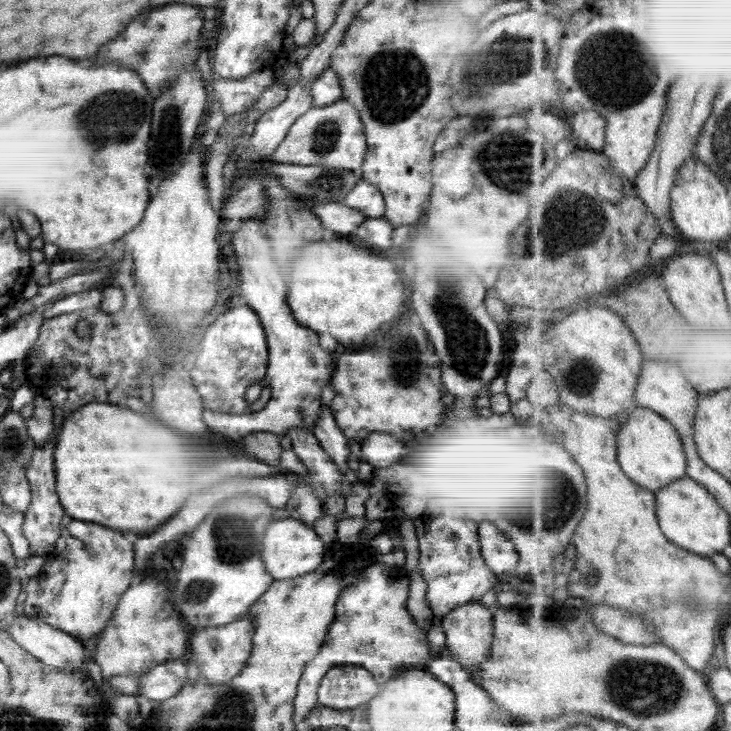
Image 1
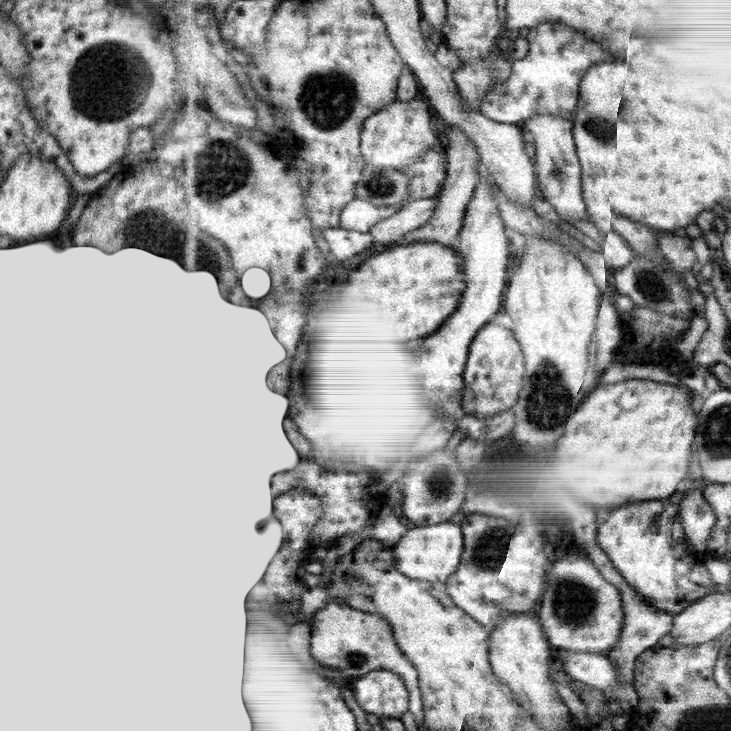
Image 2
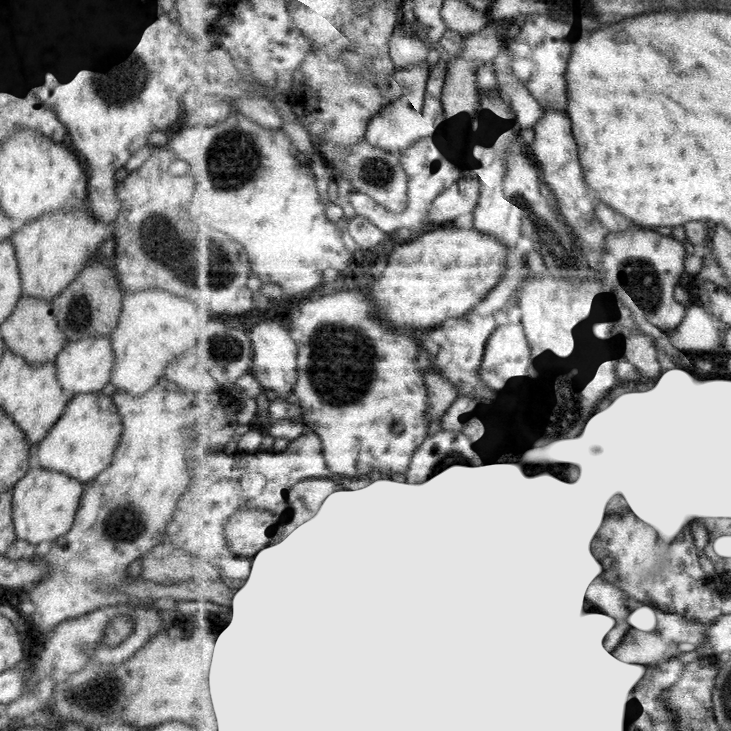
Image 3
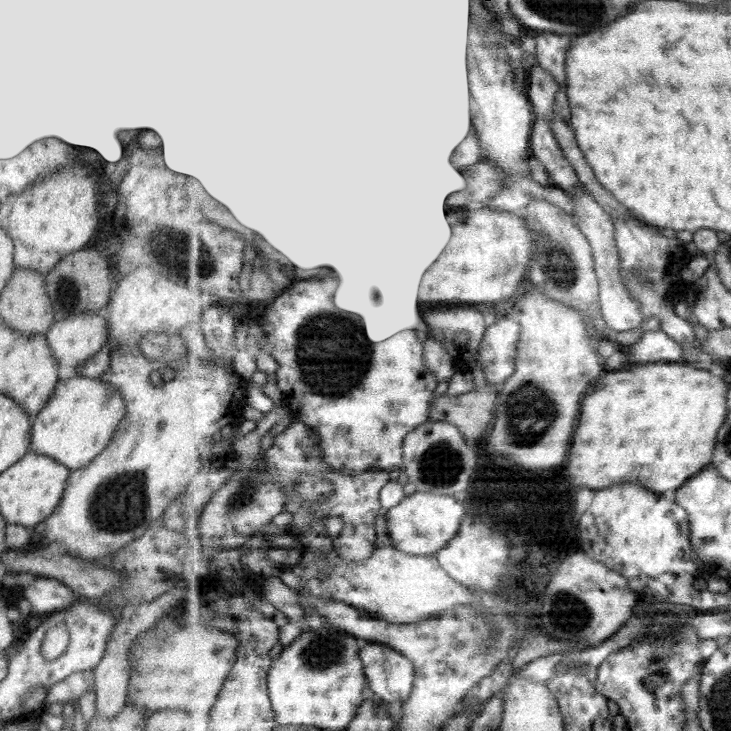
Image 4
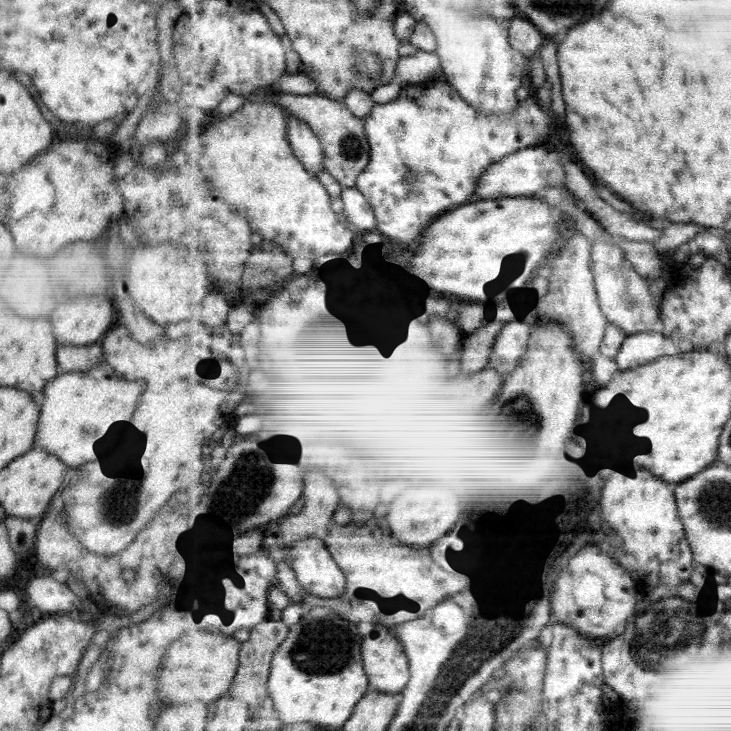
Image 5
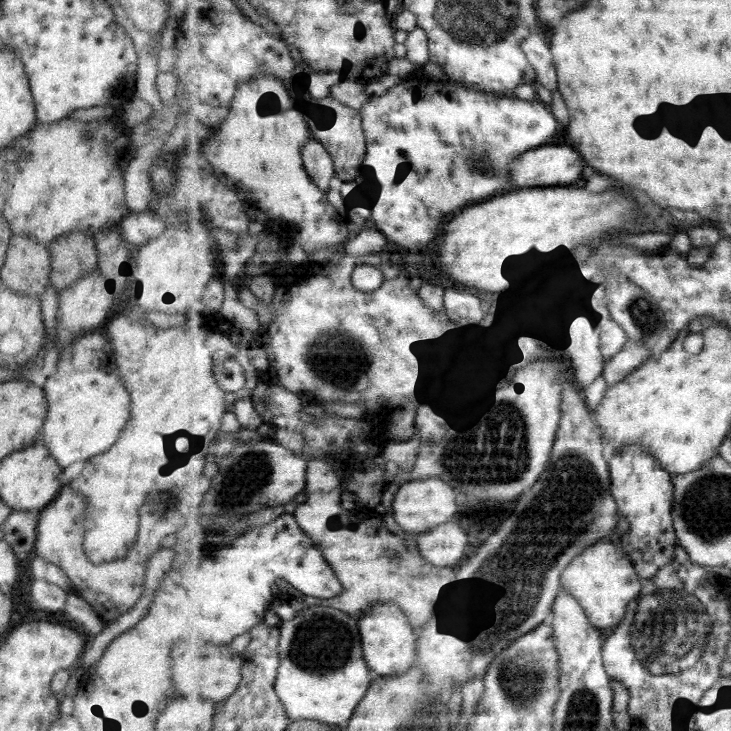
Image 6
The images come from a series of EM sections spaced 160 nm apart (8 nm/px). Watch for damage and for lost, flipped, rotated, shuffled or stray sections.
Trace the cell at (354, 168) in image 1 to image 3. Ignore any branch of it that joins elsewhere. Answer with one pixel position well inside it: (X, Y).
(396, 128)

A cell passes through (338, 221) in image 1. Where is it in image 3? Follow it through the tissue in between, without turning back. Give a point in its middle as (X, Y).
(463, 198)

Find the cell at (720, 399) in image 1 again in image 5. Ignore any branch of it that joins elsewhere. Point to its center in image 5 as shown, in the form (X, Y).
(3, 351)

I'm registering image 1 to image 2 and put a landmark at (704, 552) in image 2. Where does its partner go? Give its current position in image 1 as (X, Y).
(29, 565)

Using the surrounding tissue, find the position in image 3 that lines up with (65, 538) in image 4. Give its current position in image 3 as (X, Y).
(74, 546)

